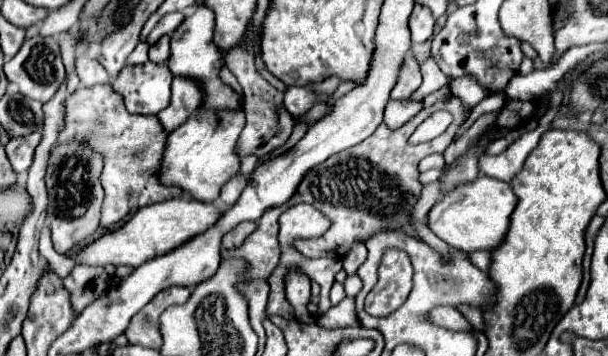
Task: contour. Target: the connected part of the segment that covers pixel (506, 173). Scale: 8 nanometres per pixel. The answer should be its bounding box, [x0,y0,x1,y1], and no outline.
[478,116,551,182]

